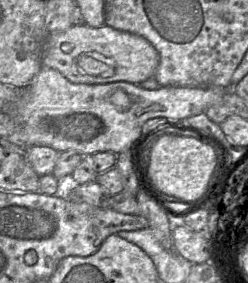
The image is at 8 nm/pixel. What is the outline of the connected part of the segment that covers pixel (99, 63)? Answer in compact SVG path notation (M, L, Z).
M71 26L65 31L50 33L42 53L42 67L59 71L75 84L108 84L124 81L140 84L154 77L160 56L144 37L119 31L110 26Z

